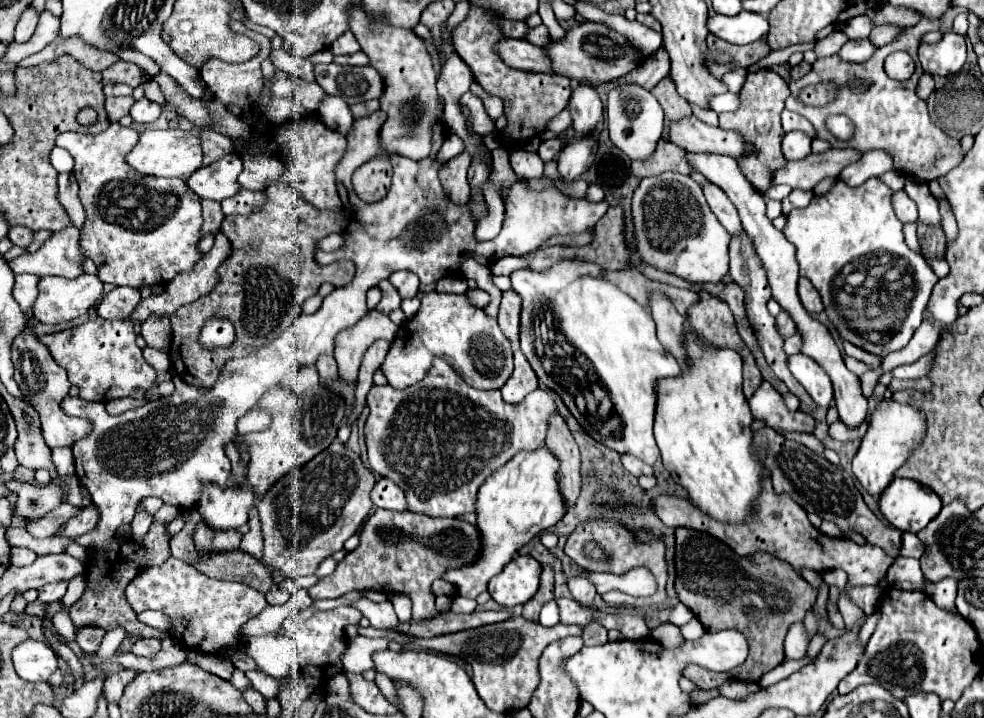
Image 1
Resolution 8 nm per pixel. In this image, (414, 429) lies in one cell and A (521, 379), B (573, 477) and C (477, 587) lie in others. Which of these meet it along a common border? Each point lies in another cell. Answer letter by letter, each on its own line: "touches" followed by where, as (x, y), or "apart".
A: touches (516, 402)
B: touches (548, 427)
C: touches (498, 468)

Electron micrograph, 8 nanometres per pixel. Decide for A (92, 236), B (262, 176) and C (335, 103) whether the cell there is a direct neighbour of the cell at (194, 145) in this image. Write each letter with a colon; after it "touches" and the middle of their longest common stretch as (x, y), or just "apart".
A: touches (147, 174)
B: apart
C: apart

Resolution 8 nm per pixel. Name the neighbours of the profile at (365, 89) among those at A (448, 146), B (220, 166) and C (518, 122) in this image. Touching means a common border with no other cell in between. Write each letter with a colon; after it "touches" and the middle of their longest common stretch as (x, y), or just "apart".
A: apart
B: apart
C: apart

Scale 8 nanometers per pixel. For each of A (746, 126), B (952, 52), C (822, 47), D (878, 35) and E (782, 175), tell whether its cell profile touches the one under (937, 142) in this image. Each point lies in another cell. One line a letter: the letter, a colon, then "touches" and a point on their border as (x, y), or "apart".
A: touches (788, 96)
B: touches (918, 58)
C: touches (827, 56)
D: touches (890, 40)
E: touches (846, 148)

